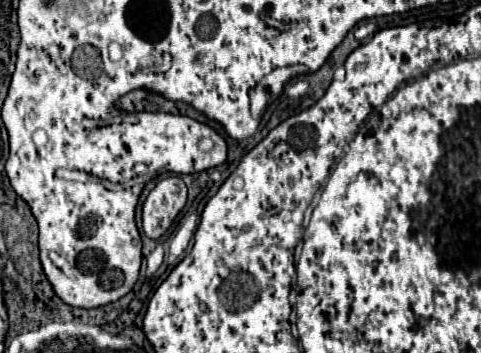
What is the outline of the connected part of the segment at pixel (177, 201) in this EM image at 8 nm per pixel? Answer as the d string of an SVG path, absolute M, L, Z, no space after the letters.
M181 177L161 179L143 205L143 231L149 239L159 239L187 203L187 187Z

